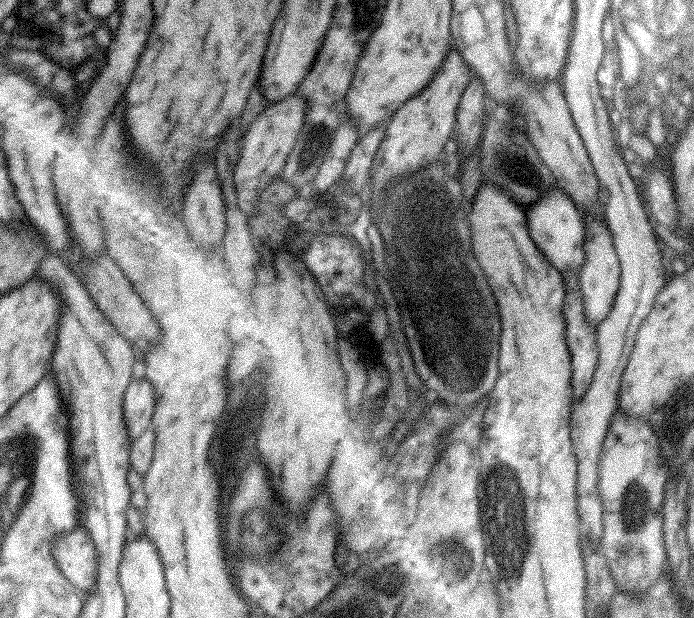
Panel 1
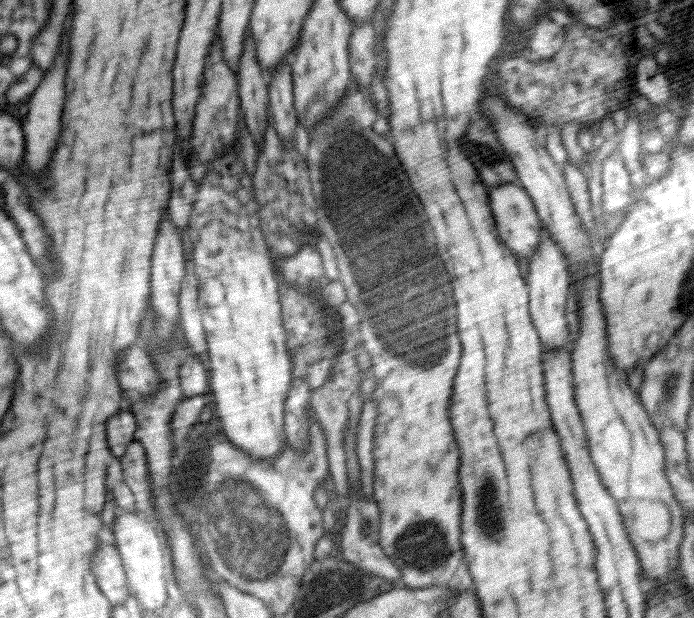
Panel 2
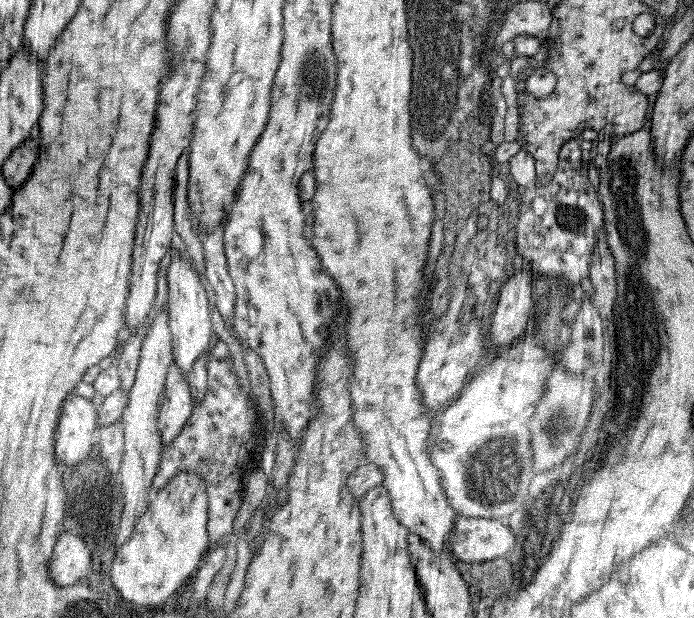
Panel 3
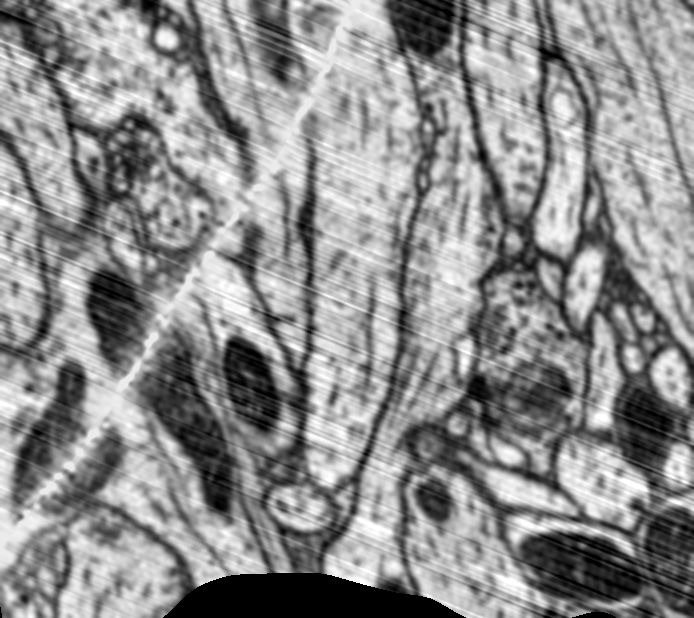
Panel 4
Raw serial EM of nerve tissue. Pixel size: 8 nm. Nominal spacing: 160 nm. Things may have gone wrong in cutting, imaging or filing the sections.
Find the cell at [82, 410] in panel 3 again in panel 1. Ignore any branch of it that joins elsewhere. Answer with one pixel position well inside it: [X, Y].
[142, 579]

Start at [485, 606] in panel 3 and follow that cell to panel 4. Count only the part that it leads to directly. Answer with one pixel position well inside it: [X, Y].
[306, 550]

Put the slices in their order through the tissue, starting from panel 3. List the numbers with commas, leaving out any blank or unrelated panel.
3, 4, 2, 1

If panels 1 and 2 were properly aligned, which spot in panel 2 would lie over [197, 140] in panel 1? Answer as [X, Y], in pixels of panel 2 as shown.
[142, 138]

